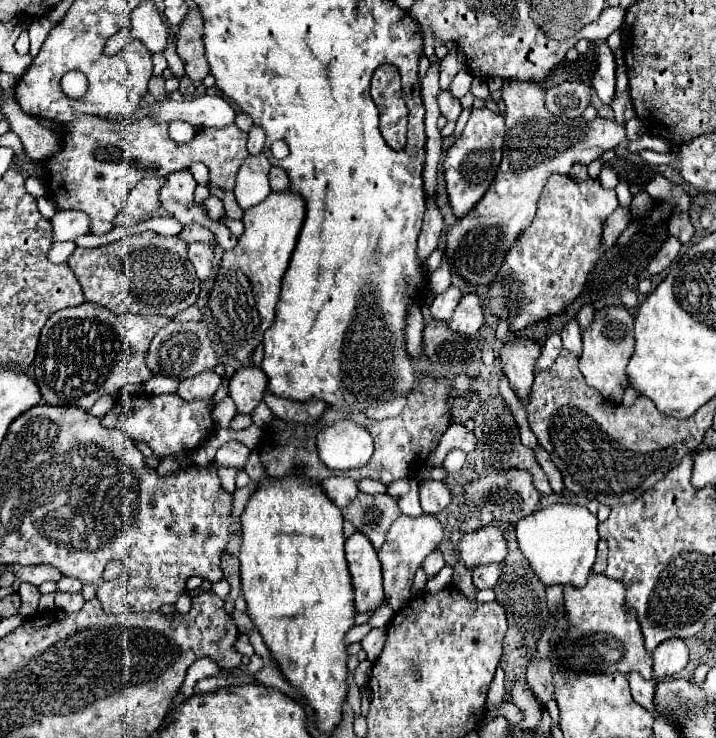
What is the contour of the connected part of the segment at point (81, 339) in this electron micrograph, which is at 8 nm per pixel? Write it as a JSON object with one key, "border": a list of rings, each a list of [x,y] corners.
{"border":[[[82,303],[78,307],[68,307],[54,313],[38,341],[38,351],[34,359],[34,379],[38,381],[40,393],[48,405],[72,405],[84,411],[90,411],[94,401],[104,393],[118,393],[124,385],[146,383],[152,377],[152,371],[146,367],[144,355],[152,337],[168,325],[168,317],[148,317],[148,315],[116,315],[100,305]]]}

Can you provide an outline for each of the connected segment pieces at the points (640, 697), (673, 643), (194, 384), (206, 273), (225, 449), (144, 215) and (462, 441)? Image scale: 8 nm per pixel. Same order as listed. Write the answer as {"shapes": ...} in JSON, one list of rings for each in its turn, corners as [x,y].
{"shapes":[[[[628,673],[628,679],[630,679],[630,689],[632,689],[634,701],[640,703],[650,713],[654,713],[652,699],[654,699],[654,685],[656,685],[656,681],[654,679],[642,679],[640,673]]],[[[670,639],[654,649],[654,675],[656,677],[672,677],[678,675],[688,665],[688,647],[684,641]]],[[[206,371],[200,373],[198,377],[190,377],[186,381],[180,383],[178,395],[184,401],[194,401],[194,399],[212,399],[212,395],[216,393],[218,385],[220,385],[220,377],[214,371]]],[[[190,243],[188,245],[188,259],[196,269],[196,275],[202,281],[208,281],[210,275],[214,273],[214,253],[212,247],[206,243]]],[[[228,441],[226,445],[222,445],[216,453],[216,465],[226,465],[226,467],[238,467],[242,469],[246,459],[250,455],[250,449],[240,443],[240,441]]],[[[152,177],[152,179],[142,179],[136,187],[130,189],[128,201],[124,211],[132,217],[132,219],[148,219],[152,217],[158,209],[160,209],[160,199],[158,193],[164,185],[164,177]]],[[[454,423],[454,425],[450,425],[450,427],[446,429],[446,433],[442,435],[442,441],[440,441],[438,447],[434,449],[434,453],[430,453],[428,465],[430,465],[430,467],[440,467],[442,461],[444,461],[444,457],[446,457],[448,451],[452,451],[452,449],[460,449],[460,451],[464,451],[464,453],[470,453],[470,451],[474,449],[474,443],[476,443],[474,433],[472,433],[472,431],[466,431],[464,425],[460,425],[460,423]]]]}

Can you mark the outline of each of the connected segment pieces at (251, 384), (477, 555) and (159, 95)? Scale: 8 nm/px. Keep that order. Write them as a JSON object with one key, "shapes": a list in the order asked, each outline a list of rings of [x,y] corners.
{"shapes":[[[[260,367],[240,369],[228,385],[228,393],[236,403],[238,413],[252,413],[254,407],[262,401],[268,385],[268,377]]],[[[498,525],[468,531],[462,535],[456,553],[458,563],[462,563],[466,569],[476,569],[488,563],[500,563],[508,553],[504,531]]],[[[152,77],[150,85],[148,85],[148,93],[152,93],[152,97],[156,101],[164,101],[166,99],[166,91],[164,91],[164,77]]]]}

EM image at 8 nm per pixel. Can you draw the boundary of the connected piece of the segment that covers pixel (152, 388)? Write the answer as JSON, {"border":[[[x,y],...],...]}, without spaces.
{"border":[[[154,375],[154,377],[144,385],[144,389],[146,389],[148,393],[154,393],[154,395],[160,395],[160,393],[176,393],[178,381],[176,381],[176,379],[170,379],[170,377]]]}

